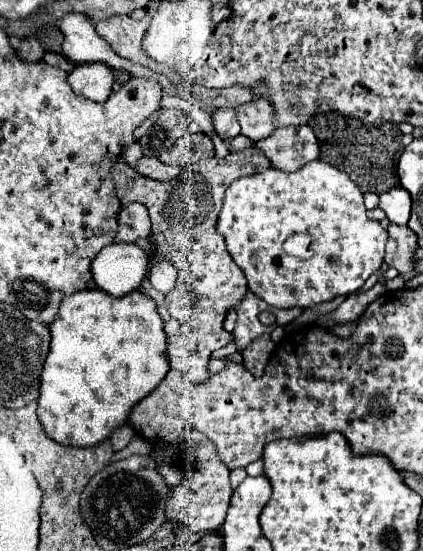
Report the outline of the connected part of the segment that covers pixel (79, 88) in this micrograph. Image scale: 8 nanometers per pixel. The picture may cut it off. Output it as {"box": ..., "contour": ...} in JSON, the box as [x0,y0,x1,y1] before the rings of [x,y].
{"box":[68,62,112,102],"contour":[[[100,62],[76,66],[68,76],[68,84],[72,86],[72,90],[92,102],[106,102],[112,92],[112,82],[112,70]]]}

